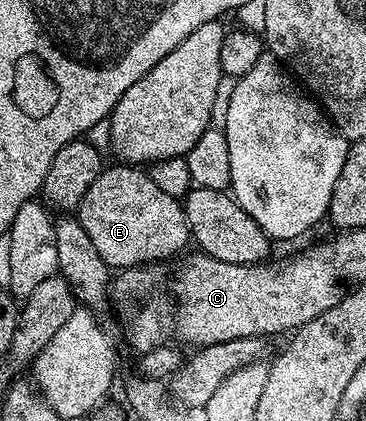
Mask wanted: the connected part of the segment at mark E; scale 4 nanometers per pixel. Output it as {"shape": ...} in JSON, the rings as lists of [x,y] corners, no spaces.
{"shape":[[[119,165],[120,167],[108,167],[105,166],[103,170],[101,170],[100,176],[94,181],[94,185],[90,185],[90,189],[86,189],[86,197],[82,197],[82,201],[80,202],[80,206],[78,208],[78,218],[80,220],[80,224],[82,225],[82,229],[86,229],[86,233],[90,237],[90,241],[94,241],[94,249],[98,249],[98,253],[102,256],[102,261],[106,261],[106,265],[110,269],[123,269],[126,267],[138,267],[141,265],[152,265],[157,261],[164,261],[160,259],[168,259],[171,255],[176,255],[180,250],[183,249],[184,246],[189,246],[190,243],[190,232],[188,230],[188,222],[186,221],[186,213],[184,212],[184,204],[181,200],[175,199],[174,197],[170,197],[167,193],[162,193],[162,189],[158,189],[158,185],[154,185],[154,181],[150,181],[150,177],[148,176],[147,170],[141,169],[136,165]]]}

